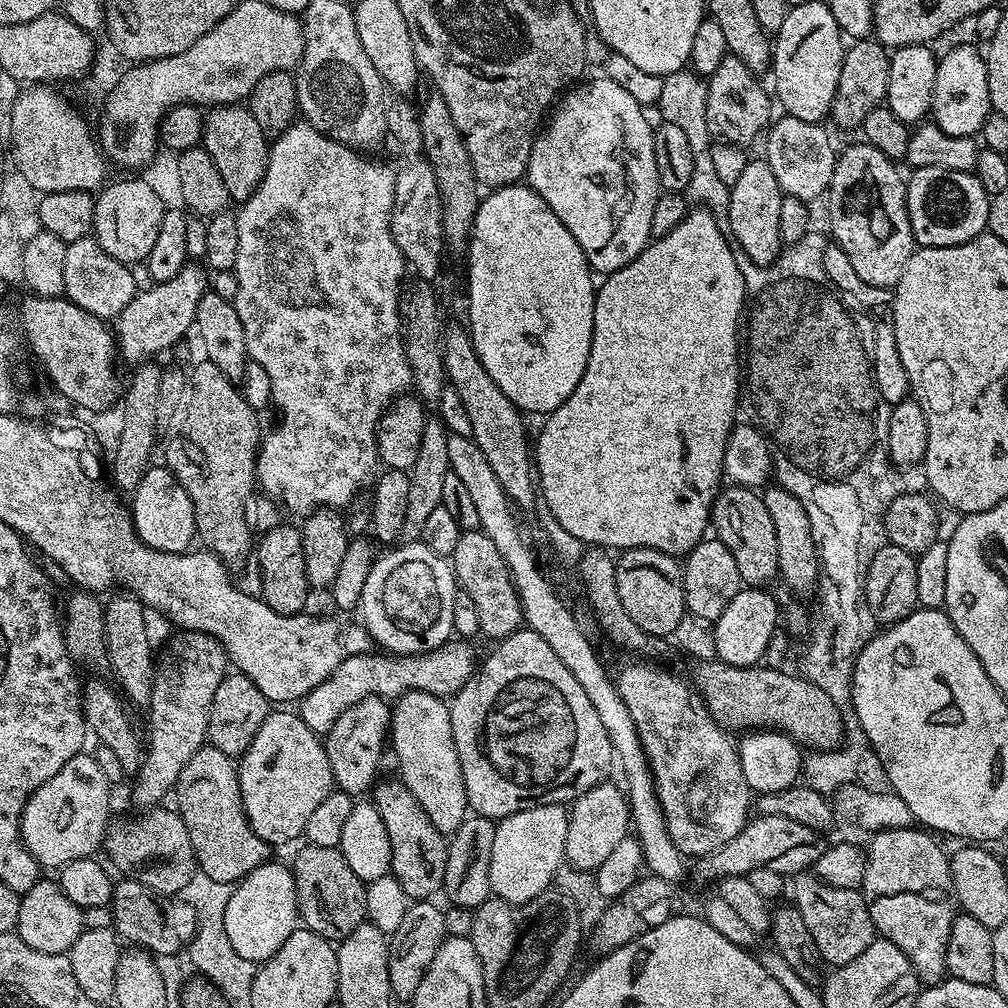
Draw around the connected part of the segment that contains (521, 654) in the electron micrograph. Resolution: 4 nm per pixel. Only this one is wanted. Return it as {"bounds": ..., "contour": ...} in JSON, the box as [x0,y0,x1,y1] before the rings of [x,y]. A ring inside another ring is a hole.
{"bounds":[450,626,614,821],"contour":[[[524,626],[511,632],[509,636],[505,636],[495,647],[496,649],[485,660],[483,657],[482,663],[468,679],[466,686],[462,686],[462,690],[451,697],[450,722],[454,726],[454,746],[458,750],[458,762],[462,766],[462,778],[466,782],[469,809],[477,816],[485,816],[497,821],[510,814],[518,814],[518,810],[530,810],[534,806],[546,806],[547,804],[567,805],[578,799],[583,792],[590,790],[607,777],[604,775],[607,774],[608,767],[614,764],[614,753],[606,729],[602,726],[601,719],[598,718],[598,710],[594,710],[590,698],[586,696],[577,679],[570,674],[570,670],[562,664],[561,659],[554,654],[553,650],[550,650],[550,645],[545,638]]]}

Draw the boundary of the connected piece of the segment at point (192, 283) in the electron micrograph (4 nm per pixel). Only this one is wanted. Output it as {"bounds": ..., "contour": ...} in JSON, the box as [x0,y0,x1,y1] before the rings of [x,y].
{"bounds":[114,262,210,366],"contour":[[[189,262],[178,270],[174,278],[161,284],[153,283],[152,288],[137,291],[134,299],[121,310],[114,320],[116,347],[121,361],[137,366],[144,361],[159,357],[159,352],[172,348],[187,332],[193,331],[198,302],[202,302],[204,293],[209,291],[210,276],[199,263]]]}

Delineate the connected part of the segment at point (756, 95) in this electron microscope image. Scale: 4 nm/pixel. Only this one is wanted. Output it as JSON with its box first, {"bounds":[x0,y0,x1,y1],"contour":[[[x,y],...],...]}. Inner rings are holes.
{"bounds":[706,54,773,146],"contour":[[[729,54],[722,58],[718,70],[714,70],[714,74],[706,80],[706,122],[709,137],[726,144],[748,146],[760,131],[761,135],[769,127],[773,101],[770,99],[769,89],[767,92],[756,80],[759,80],[757,73],[750,71],[737,56]]]}

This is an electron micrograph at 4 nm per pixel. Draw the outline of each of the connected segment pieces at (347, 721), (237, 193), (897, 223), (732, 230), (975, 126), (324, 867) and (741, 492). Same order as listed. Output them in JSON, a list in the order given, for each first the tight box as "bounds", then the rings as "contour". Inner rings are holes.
[{"bounds":[324,696,392,793],"contour":[[[371,696],[362,698],[350,710],[334,722],[334,726],[326,733],[324,749],[330,758],[330,770],[335,787],[342,792],[367,793],[377,783],[376,767],[380,764],[380,755],[386,752],[386,741],[390,736],[392,709],[387,699]]]},{"bounds":[202,103,270,202],"contour":[[[239,103],[213,107],[204,117],[202,146],[214,158],[214,166],[218,166],[222,182],[226,182],[229,201],[243,202],[251,198],[266,174],[270,140],[254,120],[250,108]]]},{"bounds":[826,142,914,289],"contour":[[[867,142],[852,144],[836,157],[834,174],[830,178],[830,186],[826,193],[828,200],[828,224],[832,227],[831,239],[842,250],[846,250],[846,258],[854,265],[854,270],[862,282],[870,282],[870,286],[891,289],[902,278],[902,270],[914,251],[912,227],[908,217],[908,186],[905,177],[895,163],[889,160],[882,150],[870,146]]]},{"bounds":[727,159,784,264],"contour":[[[749,159],[746,170],[728,189],[728,222],[727,235],[731,243],[755,264],[772,264],[780,257],[782,245],[778,234],[778,217],[784,193],[778,186],[778,178],[774,178],[774,170],[770,170],[767,159]]]},{"bounds":[930,44,991,137],"contour":[[[960,44],[950,49],[945,56],[941,55],[936,66],[930,113],[935,124],[951,136],[975,137],[991,112],[988,62],[981,49],[979,52],[968,44]]]},{"bounds":[290,843,366,942],"contour":[[[305,843],[290,860],[296,883],[296,907],[303,927],[333,942],[339,942],[366,920],[366,884],[350,870],[339,848]]]},{"bounds":[710,486,780,586],"contour":[[[739,486],[721,487],[716,494],[716,501],[712,504],[710,528],[715,539],[721,540],[726,550],[734,554],[741,585],[768,586],[772,579],[777,579],[780,570],[778,537],[774,534],[770,510],[766,510],[763,495],[759,491]]]}]

